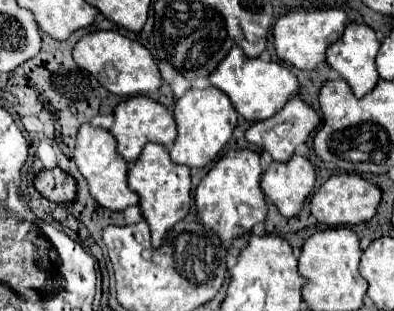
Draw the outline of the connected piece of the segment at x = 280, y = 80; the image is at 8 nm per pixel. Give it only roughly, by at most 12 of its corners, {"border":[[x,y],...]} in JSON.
{"border":[[239,47],[209,73],[247,121],[273,117],[295,75]]}

